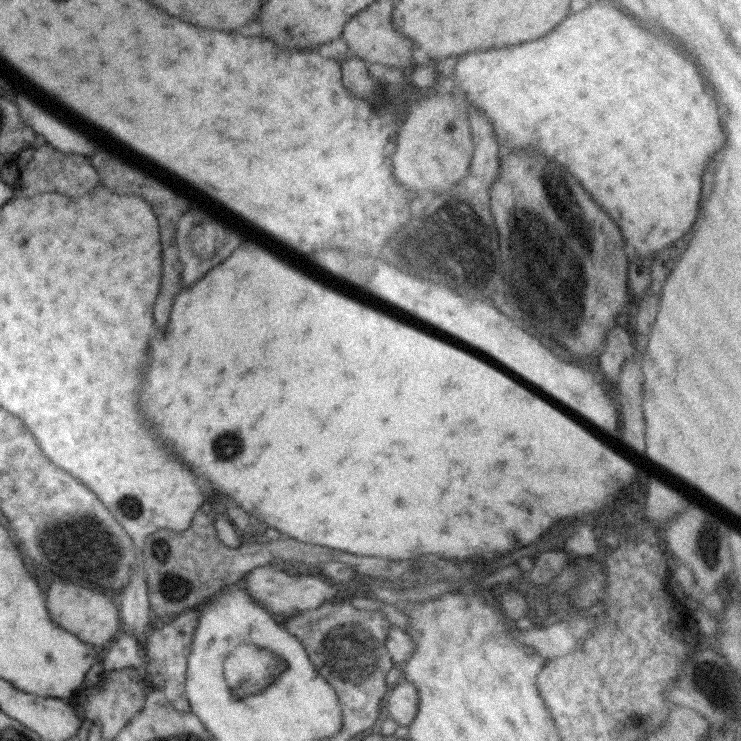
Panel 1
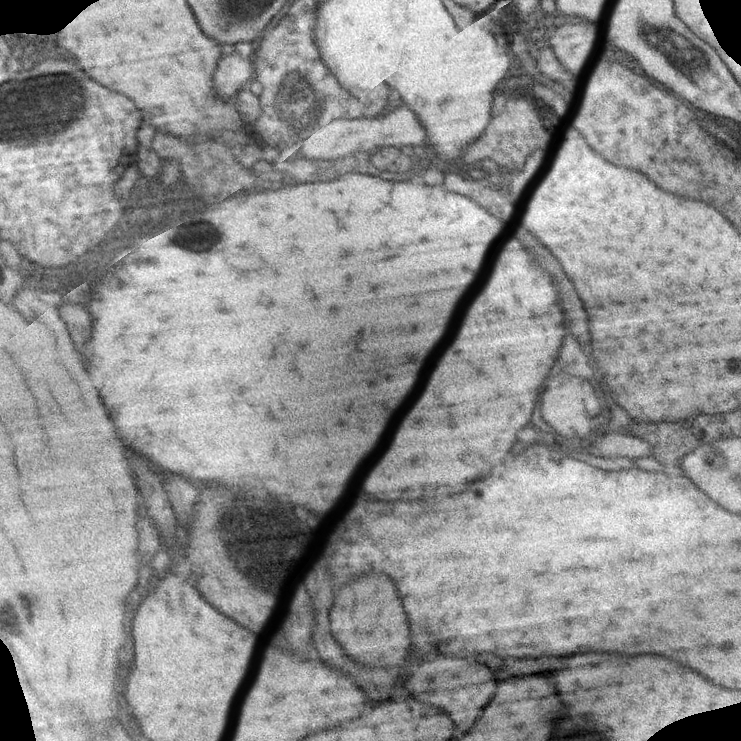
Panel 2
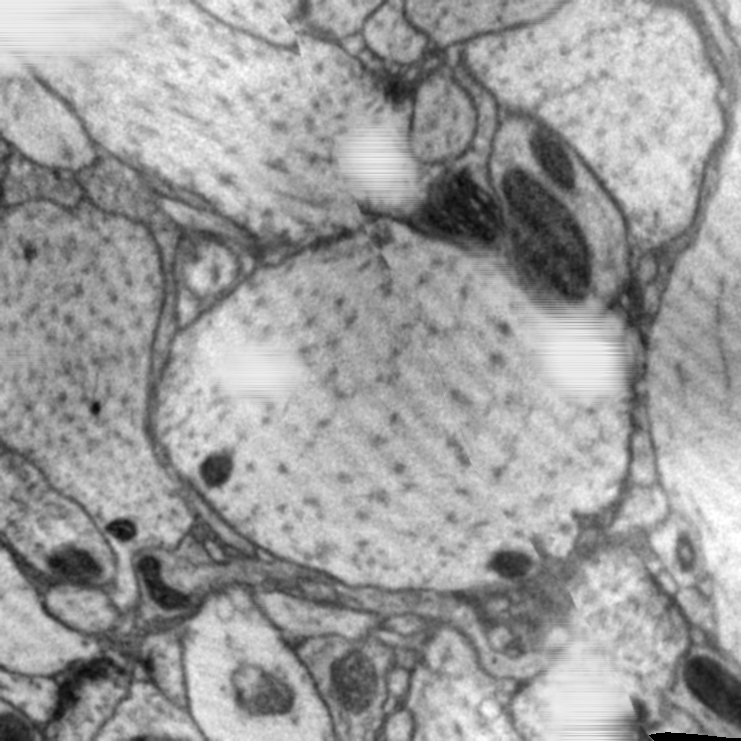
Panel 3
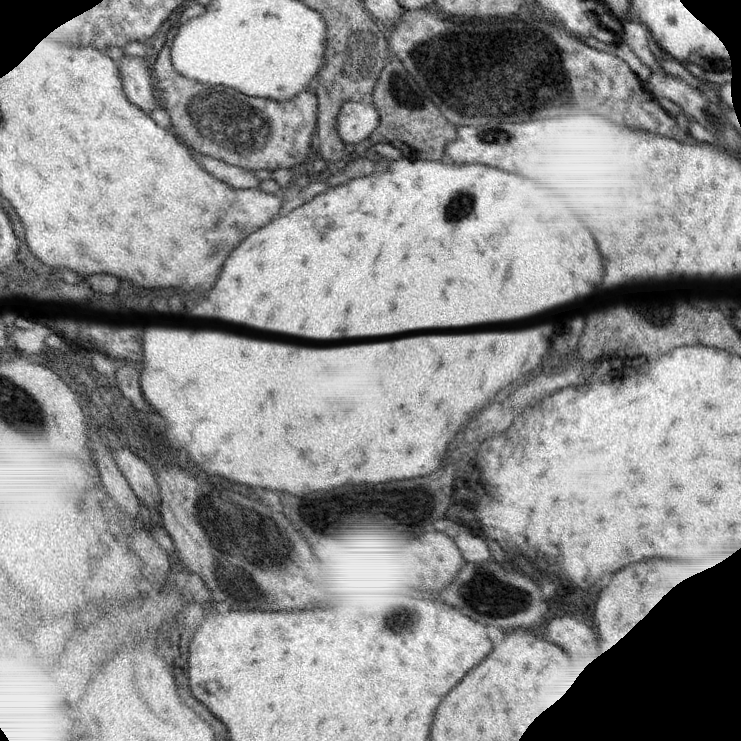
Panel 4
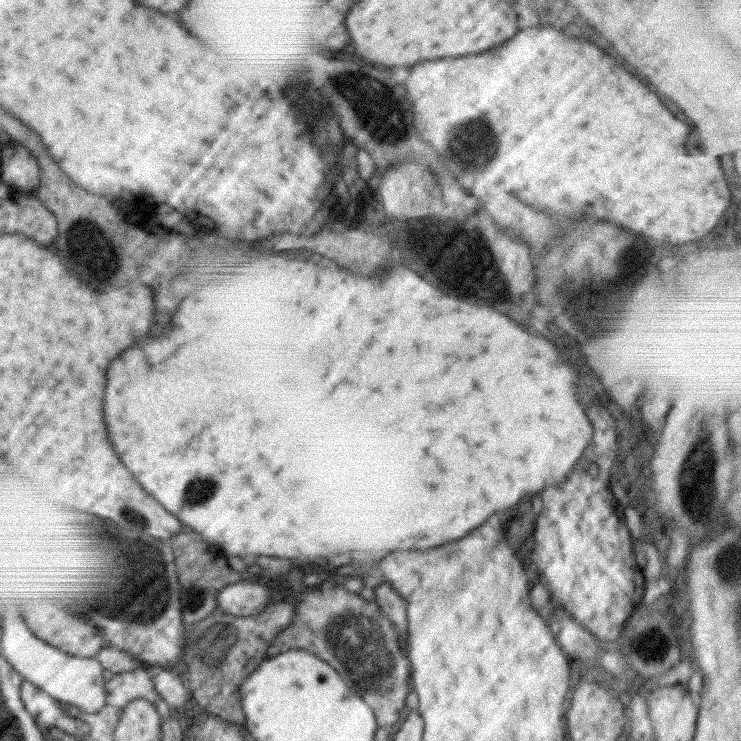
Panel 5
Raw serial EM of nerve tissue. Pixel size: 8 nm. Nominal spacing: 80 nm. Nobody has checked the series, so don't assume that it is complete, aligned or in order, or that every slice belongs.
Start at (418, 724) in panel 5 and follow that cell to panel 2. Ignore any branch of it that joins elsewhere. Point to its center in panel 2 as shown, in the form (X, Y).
(233, 70)

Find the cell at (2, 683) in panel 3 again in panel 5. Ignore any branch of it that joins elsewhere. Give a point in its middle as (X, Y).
(48, 713)

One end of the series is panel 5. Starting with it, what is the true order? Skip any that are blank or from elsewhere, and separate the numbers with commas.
5, 4, 1, 3, 2

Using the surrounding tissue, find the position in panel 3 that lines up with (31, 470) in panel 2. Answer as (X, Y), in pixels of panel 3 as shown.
(735, 373)

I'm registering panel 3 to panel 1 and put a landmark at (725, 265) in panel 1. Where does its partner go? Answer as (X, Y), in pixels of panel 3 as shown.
(726, 263)

